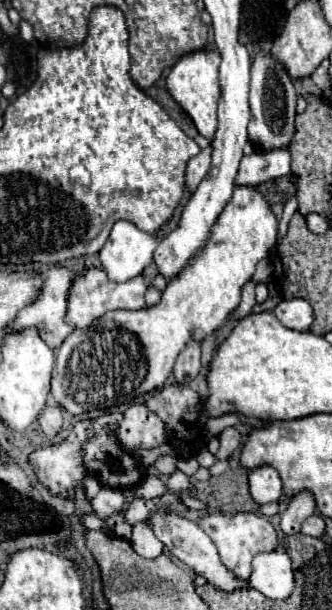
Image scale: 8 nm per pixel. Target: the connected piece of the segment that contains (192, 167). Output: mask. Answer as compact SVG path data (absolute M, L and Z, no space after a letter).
M211 146L203 148L197 156L193 156L187 164L187 188L195 190L199 186L199 182L205 178L205 174L211 168Z

